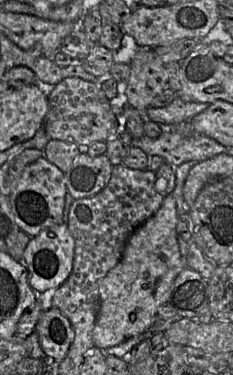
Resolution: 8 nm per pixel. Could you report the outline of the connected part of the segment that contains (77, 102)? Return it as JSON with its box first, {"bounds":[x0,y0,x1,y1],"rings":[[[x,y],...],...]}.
{"bounds":[44,78,118,153],"rings":[[[66,78],[48,90],[44,128],[49,139],[75,143],[82,153],[87,152],[90,144],[112,138],[118,122],[114,107],[99,85],[80,78]]]}

